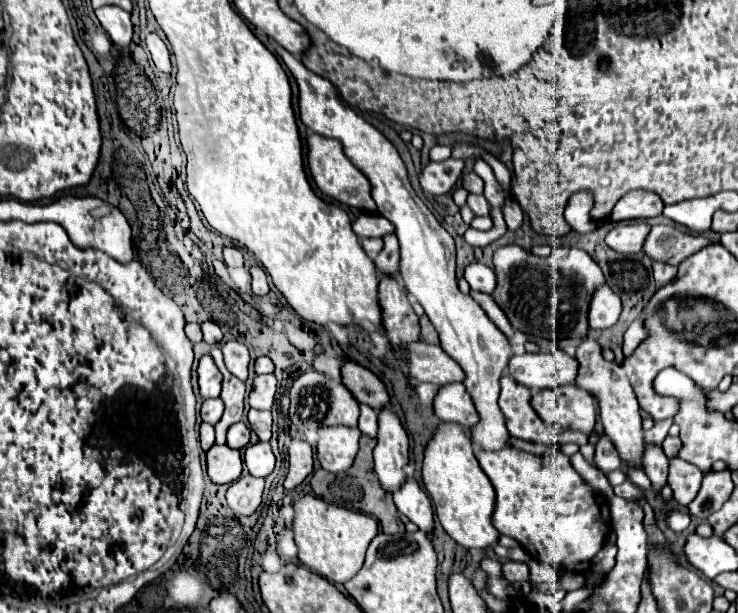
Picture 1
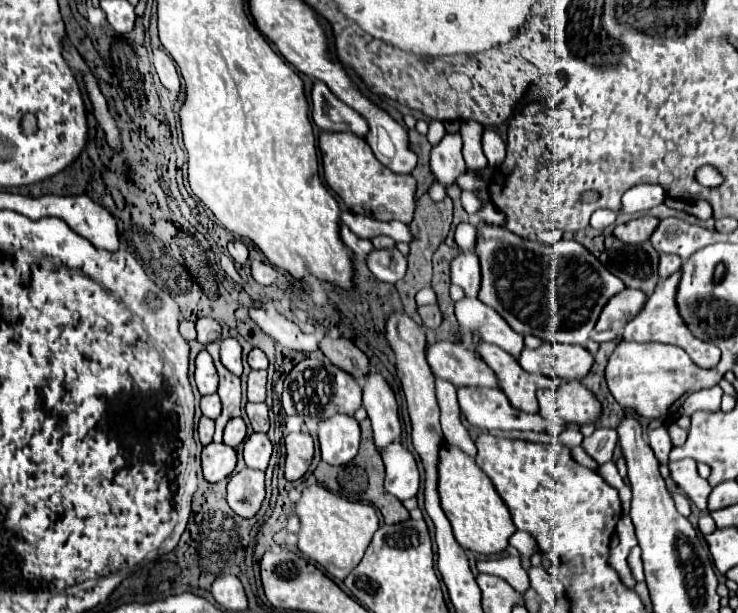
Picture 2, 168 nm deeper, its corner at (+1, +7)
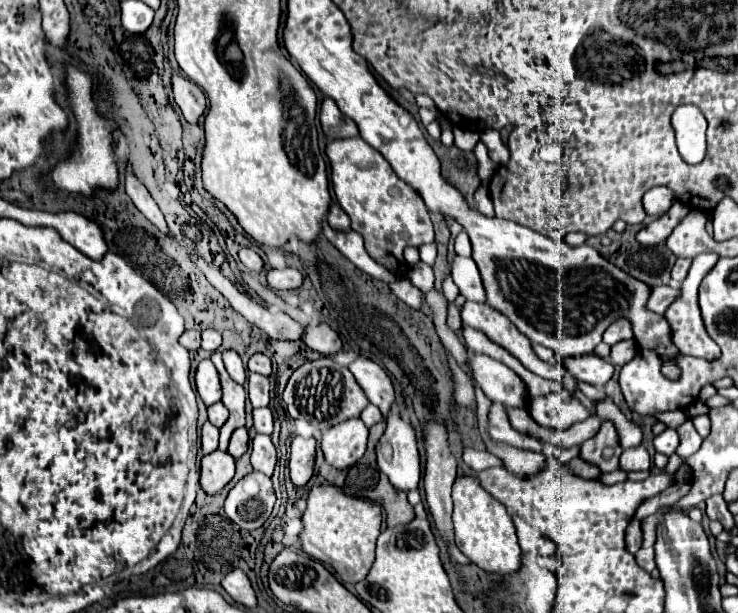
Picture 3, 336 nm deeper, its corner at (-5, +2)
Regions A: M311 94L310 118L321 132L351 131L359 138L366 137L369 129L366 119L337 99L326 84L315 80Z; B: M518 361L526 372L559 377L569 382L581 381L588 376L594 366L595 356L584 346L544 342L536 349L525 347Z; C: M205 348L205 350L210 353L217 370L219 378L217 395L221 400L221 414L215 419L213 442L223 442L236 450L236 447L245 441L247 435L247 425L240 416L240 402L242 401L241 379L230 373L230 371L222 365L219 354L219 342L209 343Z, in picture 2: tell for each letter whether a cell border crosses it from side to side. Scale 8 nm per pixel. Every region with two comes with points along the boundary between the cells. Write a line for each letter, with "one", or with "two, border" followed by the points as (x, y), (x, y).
A: one
B: one
C: two, border (240, 417), (233, 417), (225, 425), (222, 432), (223, 441)

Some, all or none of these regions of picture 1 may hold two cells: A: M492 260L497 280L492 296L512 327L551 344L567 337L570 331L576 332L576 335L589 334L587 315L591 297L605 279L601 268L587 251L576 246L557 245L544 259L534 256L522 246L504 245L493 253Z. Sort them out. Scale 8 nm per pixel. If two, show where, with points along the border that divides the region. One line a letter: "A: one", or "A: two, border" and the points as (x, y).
A: one

